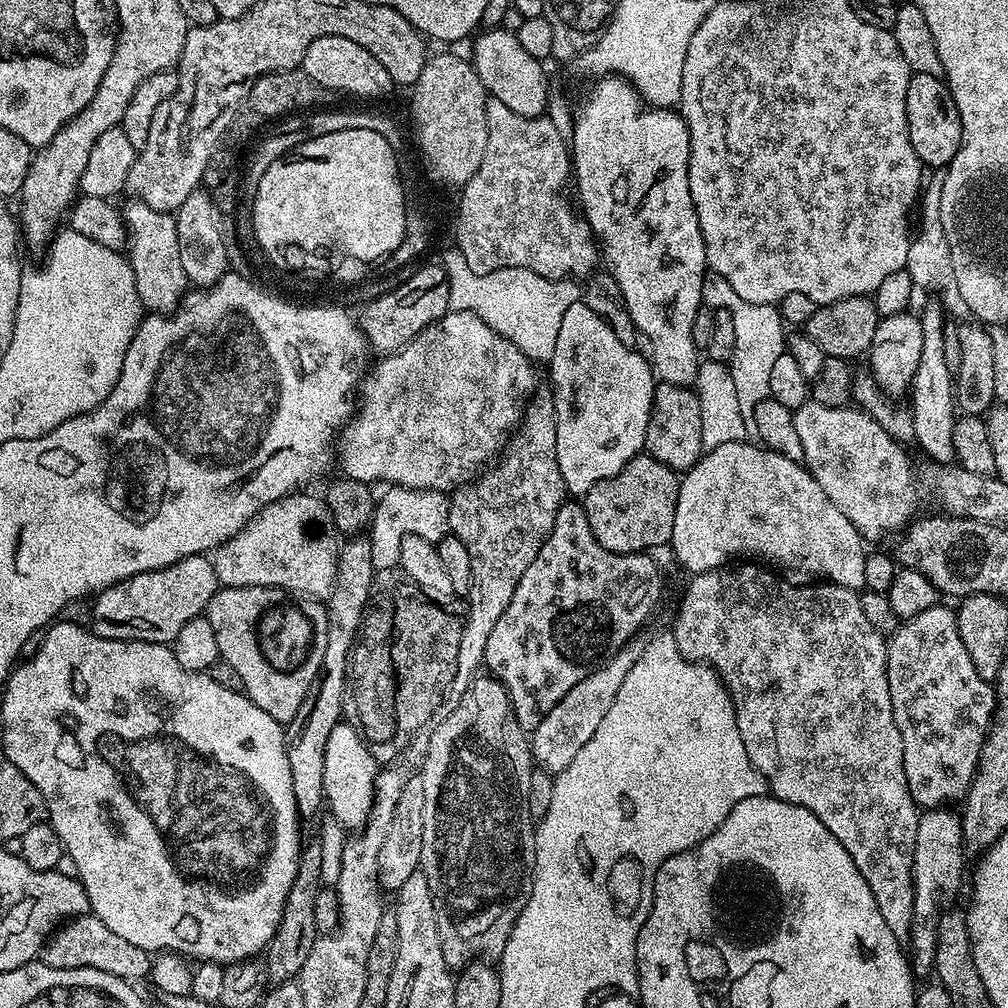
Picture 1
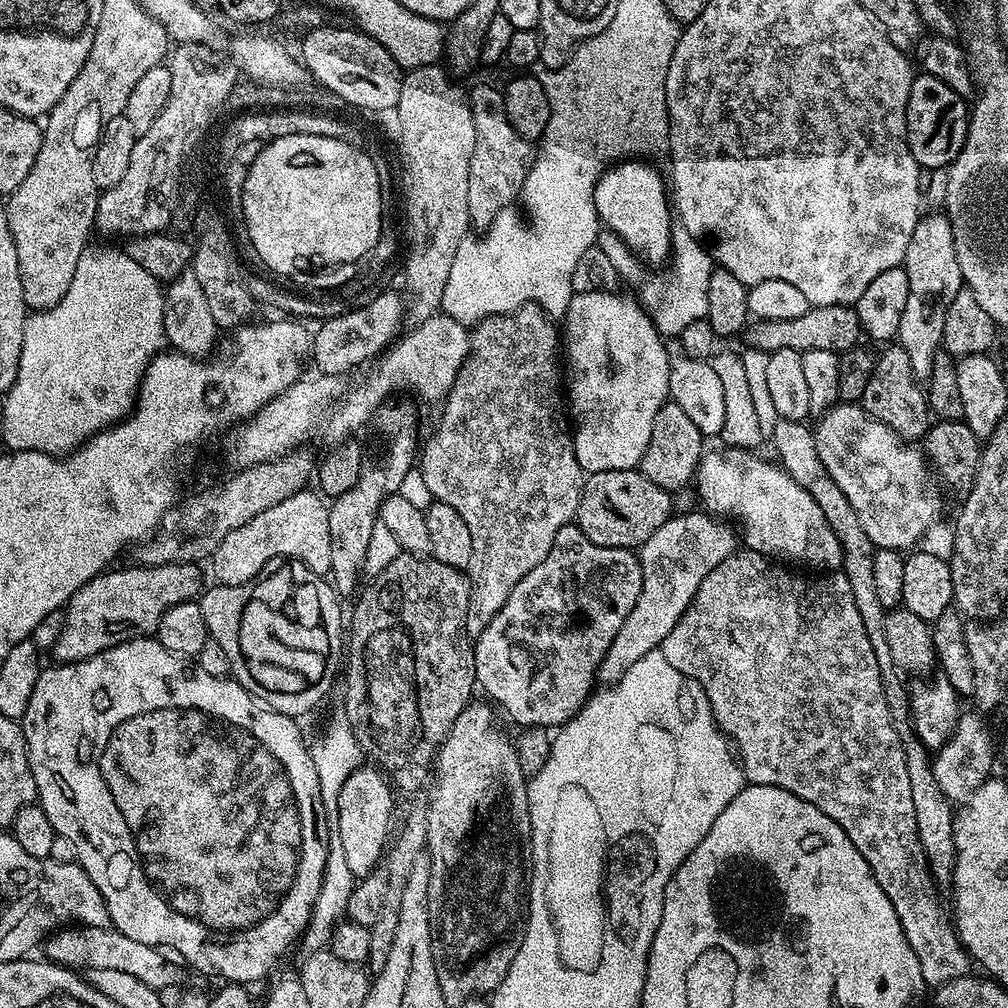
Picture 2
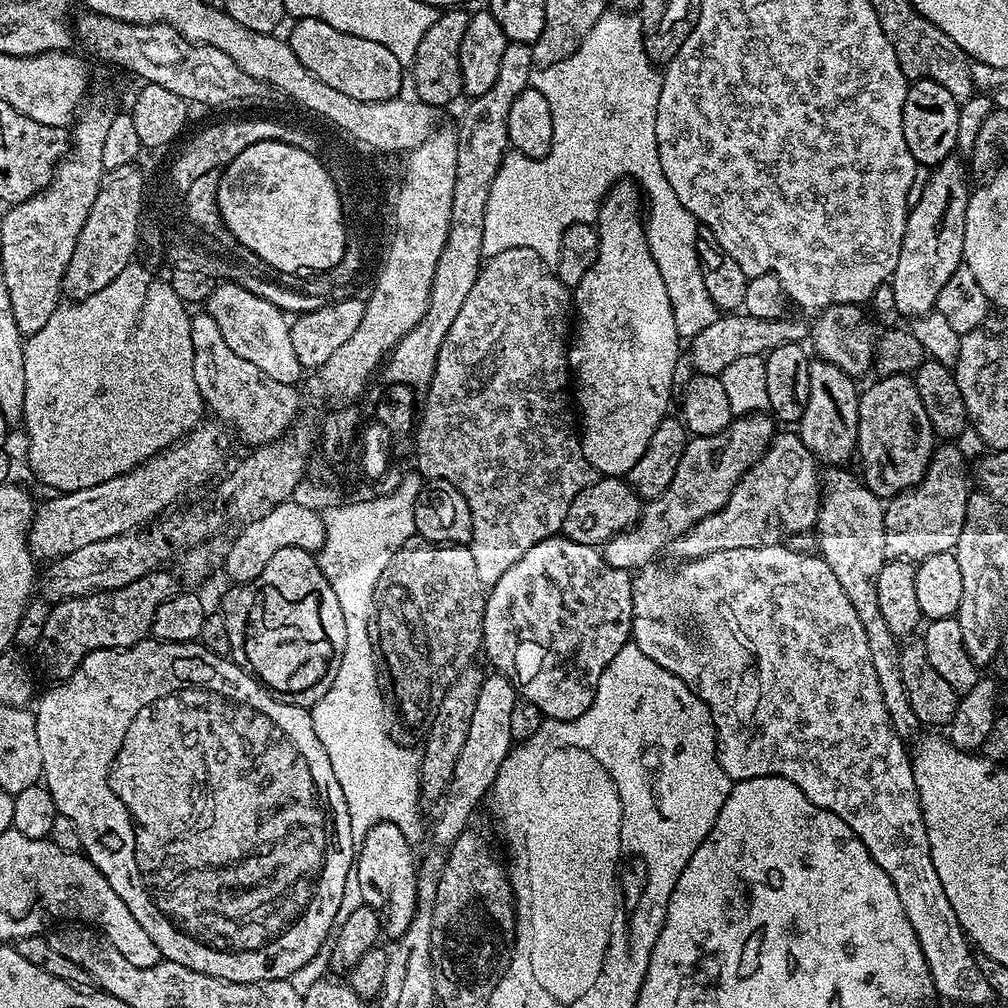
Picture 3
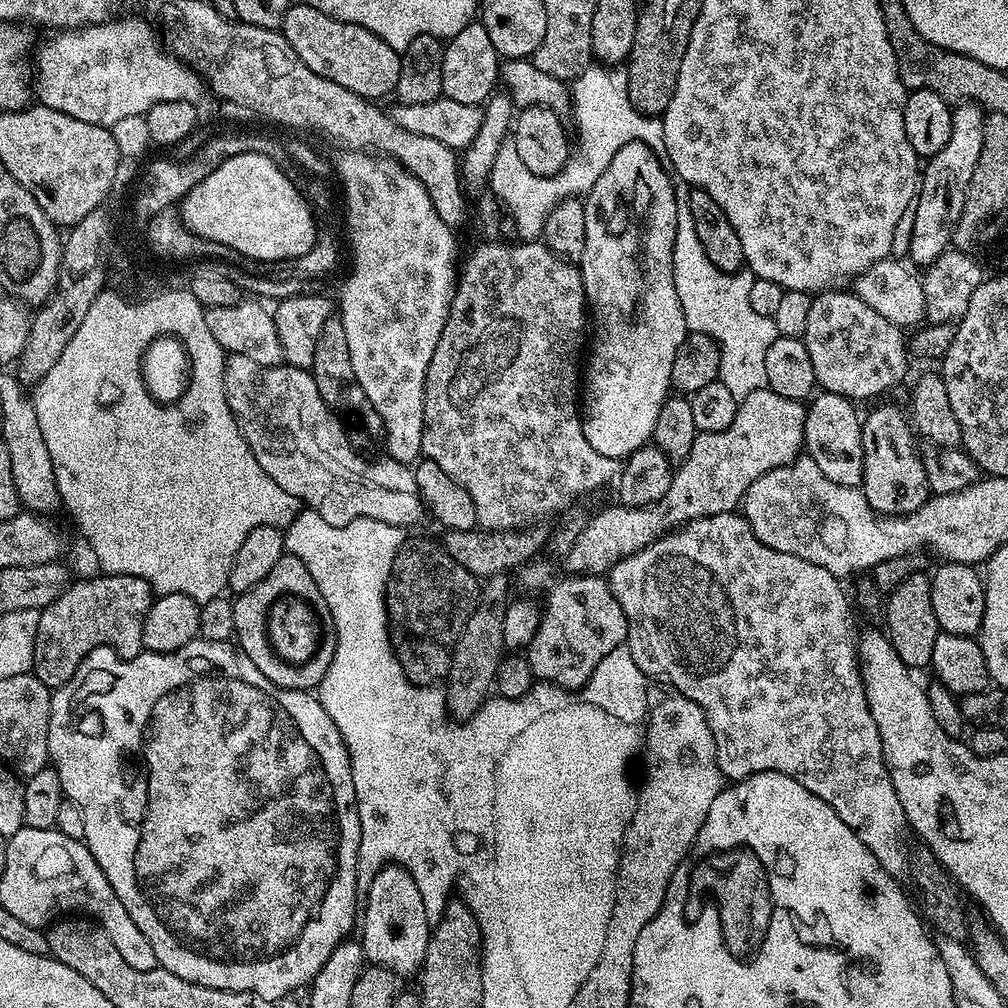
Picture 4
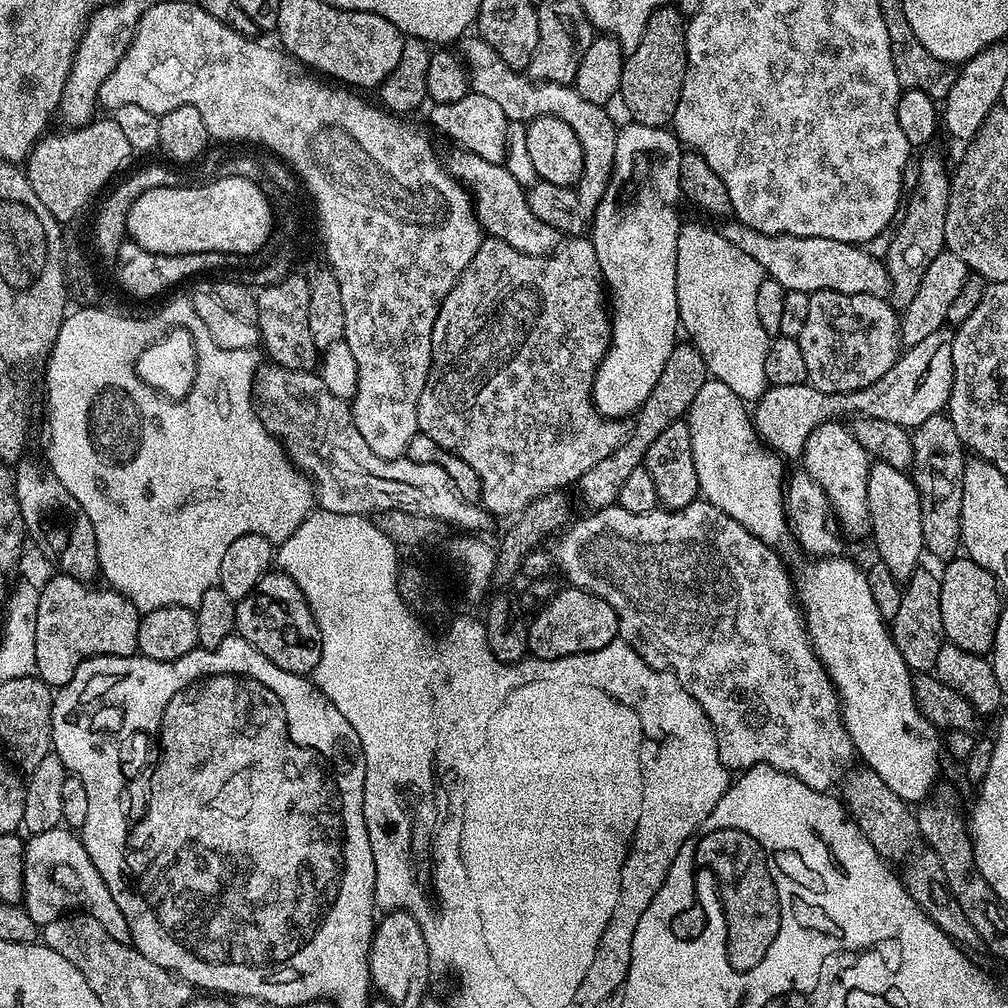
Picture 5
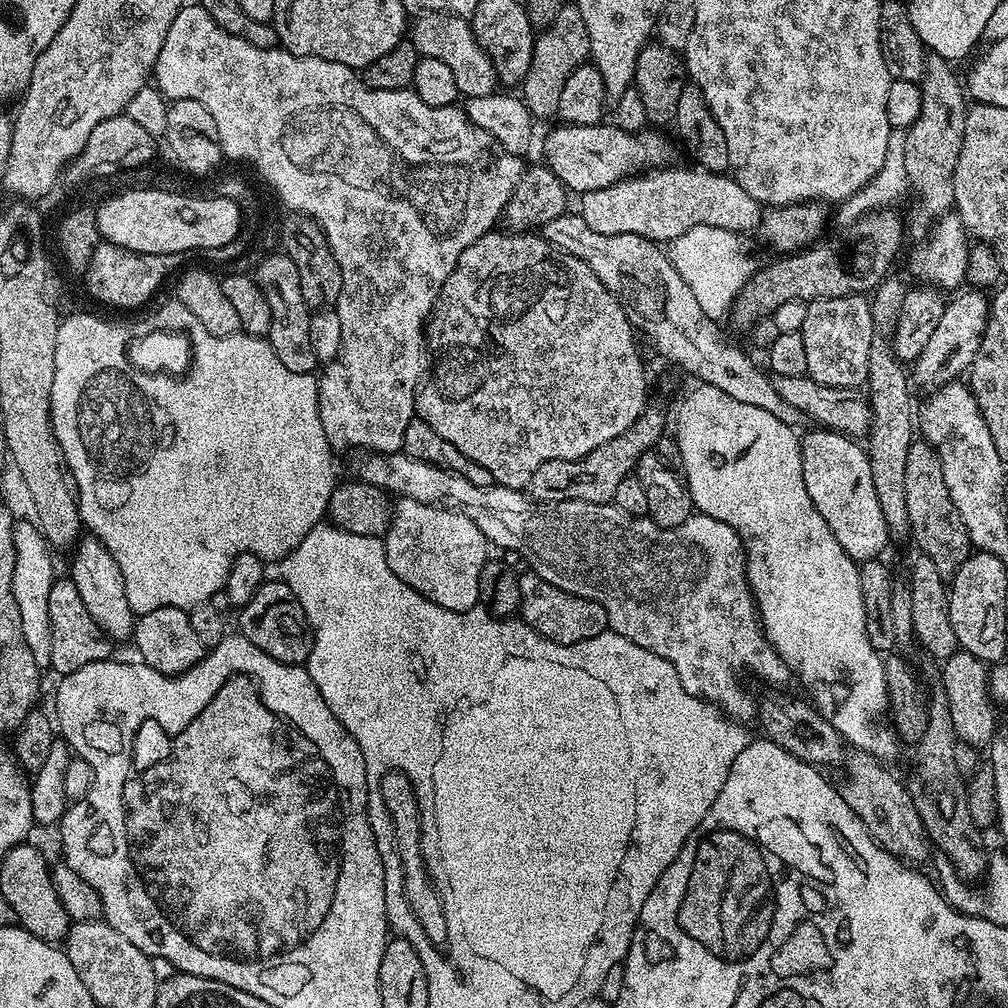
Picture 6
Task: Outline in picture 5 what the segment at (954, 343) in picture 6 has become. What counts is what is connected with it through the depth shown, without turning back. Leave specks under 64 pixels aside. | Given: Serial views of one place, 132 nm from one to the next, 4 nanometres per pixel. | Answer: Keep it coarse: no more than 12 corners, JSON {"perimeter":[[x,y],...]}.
{"perimeter":[[951,331],[904,348],[874,382],[770,386],[752,422],[777,456],[839,412],[909,430],[948,407]]}

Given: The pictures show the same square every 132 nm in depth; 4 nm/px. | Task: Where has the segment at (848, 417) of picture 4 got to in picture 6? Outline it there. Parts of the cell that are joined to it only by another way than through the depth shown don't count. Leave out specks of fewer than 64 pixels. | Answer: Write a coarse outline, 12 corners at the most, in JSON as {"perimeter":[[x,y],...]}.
{"perimeter":[[819,426],[800,436],[802,478],[857,562],[890,544],[868,453]]}

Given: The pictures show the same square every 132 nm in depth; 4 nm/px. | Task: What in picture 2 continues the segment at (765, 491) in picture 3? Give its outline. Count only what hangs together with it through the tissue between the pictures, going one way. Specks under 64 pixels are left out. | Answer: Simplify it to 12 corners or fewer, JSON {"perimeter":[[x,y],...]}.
{"perimeter":[[707,511],[640,545],[642,594],[598,673],[615,684],[657,651],[706,574],[737,551]]}

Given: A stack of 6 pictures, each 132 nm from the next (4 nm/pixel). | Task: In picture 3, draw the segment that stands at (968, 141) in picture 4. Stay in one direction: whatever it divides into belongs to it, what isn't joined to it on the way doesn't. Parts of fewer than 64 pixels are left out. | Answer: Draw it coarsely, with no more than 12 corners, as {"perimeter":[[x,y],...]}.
{"perimeter":[[956,154],[908,210],[892,304],[933,311],[962,266],[970,183]]}

